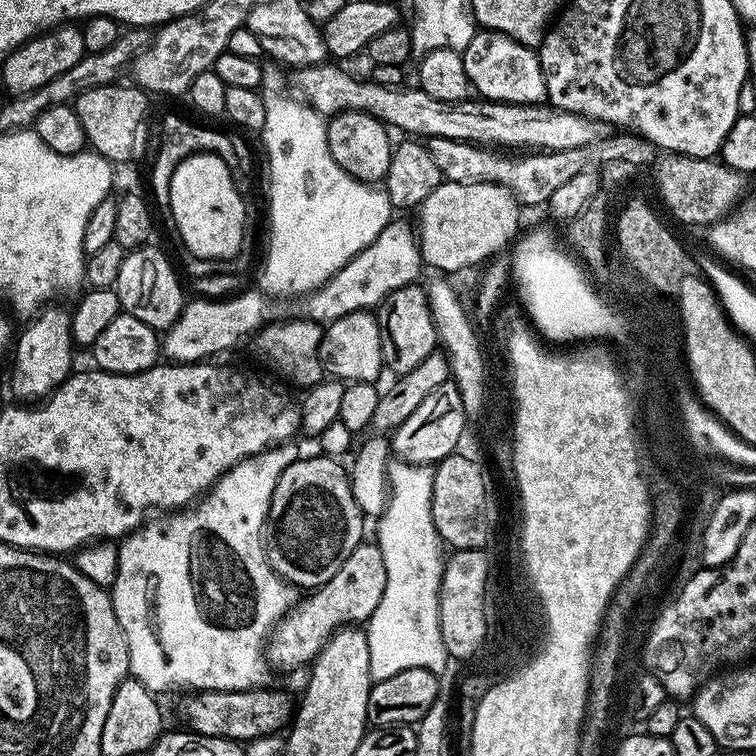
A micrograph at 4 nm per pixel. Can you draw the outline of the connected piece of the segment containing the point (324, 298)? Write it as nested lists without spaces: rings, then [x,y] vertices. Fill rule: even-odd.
[[[399,218],[393,219],[384,227],[382,234],[370,242],[357,256],[350,258],[338,274],[334,274],[321,288],[316,288],[299,301],[299,315],[308,320],[331,322],[346,314],[366,312],[375,309],[394,290],[407,284],[415,284],[421,278],[420,241]]]

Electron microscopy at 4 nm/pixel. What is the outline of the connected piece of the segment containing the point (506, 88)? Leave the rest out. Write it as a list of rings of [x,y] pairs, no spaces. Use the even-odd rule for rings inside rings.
[[[477,31],[462,53],[468,83],[481,97],[498,104],[539,104],[548,99],[537,49],[527,48],[501,32]]]

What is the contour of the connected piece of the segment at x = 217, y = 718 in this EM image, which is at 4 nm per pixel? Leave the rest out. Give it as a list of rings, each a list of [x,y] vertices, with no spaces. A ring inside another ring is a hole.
[[[272,686],[247,688],[244,692],[223,692],[206,688],[185,696],[188,697],[180,704],[180,716],[185,722],[183,725],[189,731],[204,737],[251,742],[259,736],[279,733],[279,728],[283,729],[294,716],[294,700],[284,692],[275,692]]]

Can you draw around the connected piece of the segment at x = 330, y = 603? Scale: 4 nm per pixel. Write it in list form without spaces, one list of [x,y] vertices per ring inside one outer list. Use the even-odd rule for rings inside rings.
[[[361,542],[354,550],[354,554],[350,554],[350,558],[342,562],[342,570],[338,570],[338,574],[334,574],[330,582],[326,582],[311,594],[305,595],[308,597],[301,604],[293,603],[281,618],[280,623],[272,629],[266,645],[266,659],[269,665],[273,669],[281,668],[284,672],[290,671],[291,668],[300,668],[303,664],[304,667],[311,665],[316,655],[322,650],[322,646],[326,646],[328,639],[339,628],[360,626],[369,620],[374,610],[378,610],[378,602],[382,602],[382,590],[386,590],[386,562],[382,562],[382,550],[375,542]]]

